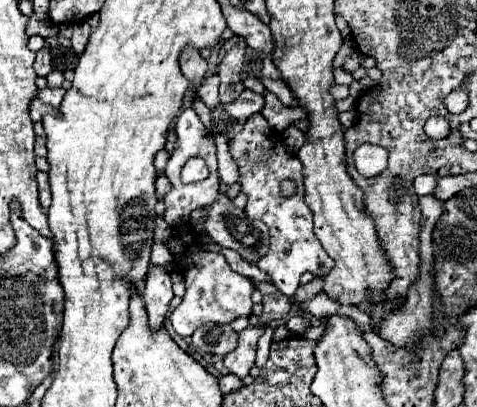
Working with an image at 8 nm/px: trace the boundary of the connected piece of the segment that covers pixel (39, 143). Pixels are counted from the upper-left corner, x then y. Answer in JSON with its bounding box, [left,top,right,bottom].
[35,122,47,156]

